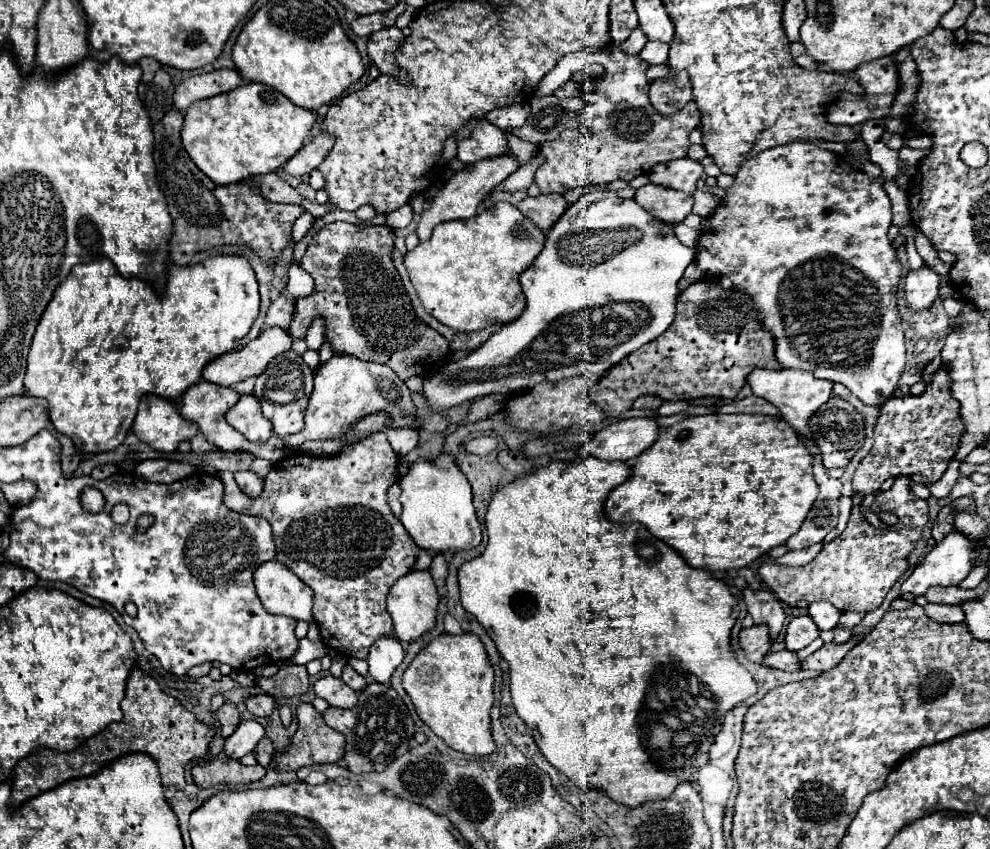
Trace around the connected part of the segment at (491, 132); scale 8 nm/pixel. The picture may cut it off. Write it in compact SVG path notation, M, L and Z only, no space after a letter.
M471 120L467 128L457 130L457 148L457 158L465 164L509 154L505 132L487 120Z

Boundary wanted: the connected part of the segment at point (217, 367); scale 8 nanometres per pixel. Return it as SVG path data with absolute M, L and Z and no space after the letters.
M271 326L243 350L233 350L207 364L203 380L219 386L233 386L235 382L259 376L275 356L287 350L291 350L291 336L283 328Z

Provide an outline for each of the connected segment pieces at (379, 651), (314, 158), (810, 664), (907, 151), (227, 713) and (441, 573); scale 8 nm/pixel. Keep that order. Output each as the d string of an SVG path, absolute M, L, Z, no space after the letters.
M383 636L381 640L377 640L377 644L373 644L373 648L369 650L369 676L373 682L379 684L387 684L391 674L395 672L395 668L403 662L403 648L399 644L399 640Z
M319 132L309 144L305 144L287 164L285 164L285 172L291 176L303 176L309 174L311 170L315 170L325 156L329 154L329 150L335 144L335 136L329 132Z
M872 628L863 630L842 644L826 643L817 652L803 661L801 669L817 670L820 673L830 670L843 659L851 648L861 642L871 631Z
M903 148L903 150L899 150L899 162L901 164L917 164L921 158L928 155L929 150L913 150L913 148Z
M225 702L217 712L215 712L215 718L219 720L221 724L221 736L223 738L229 738L233 734L233 730L237 728L237 724L241 722L239 720L239 714L237 714L237 708L233 702Z
M435 556L435 558L433 558L433 564L431 564L429 572L431 572L431 576L433 576L437 588L445 586L445 578L447 578L447 562L445 562L443 556Z

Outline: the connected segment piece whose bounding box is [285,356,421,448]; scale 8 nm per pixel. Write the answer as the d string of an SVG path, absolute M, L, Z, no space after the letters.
M333 356L327 364L321 364L317 368L315 388L304 417L305 427L300 433L288 436L285 447L297 448L307 440L327 440L333 436L343 436L357 420L375 412L385 412L391 416L389 428L421 428L411 390L389 366L363 362L353 356Z

